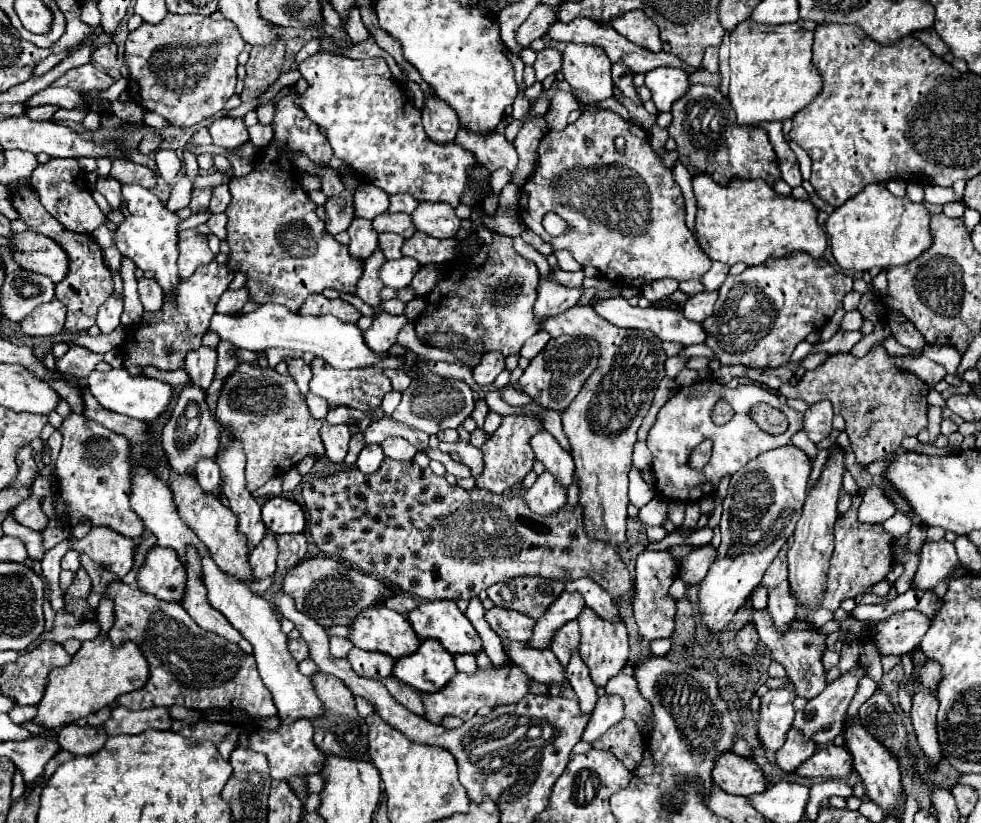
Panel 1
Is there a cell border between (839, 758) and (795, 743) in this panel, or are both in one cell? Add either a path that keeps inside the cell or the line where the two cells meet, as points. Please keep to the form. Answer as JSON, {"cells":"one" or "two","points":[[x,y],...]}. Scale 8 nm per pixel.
{"cells":"two","points":[[794,774],[795,769],[798,769],[799,765],[802,765],[809,757],[814,756],[820,749],[820,746]]}

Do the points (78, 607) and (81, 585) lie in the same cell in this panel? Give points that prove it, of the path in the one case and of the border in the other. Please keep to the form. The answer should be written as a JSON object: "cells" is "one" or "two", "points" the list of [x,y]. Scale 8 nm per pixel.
{"cells":"one","points":[[74,603]]}

